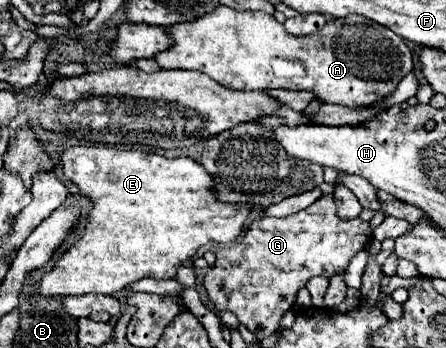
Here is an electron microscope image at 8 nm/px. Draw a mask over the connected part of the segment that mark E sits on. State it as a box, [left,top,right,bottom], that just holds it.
[39,145,253,296]

